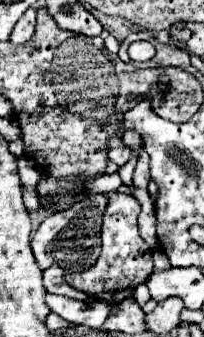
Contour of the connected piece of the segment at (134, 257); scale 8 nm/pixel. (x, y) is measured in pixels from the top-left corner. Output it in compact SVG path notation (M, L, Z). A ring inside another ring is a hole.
M110 193L108 207L104 213L104 225L102 225L102 253L98 261L90 269L82 269L82 271L66 269L64 279L74 289L84 291L86 295L104 301L108 305L118 305L122 303L122 299L128 299L134 293L136 285L144 283L154 269L150 247L140 237L138 231L138 215L140 215L138 199L124 193Z

